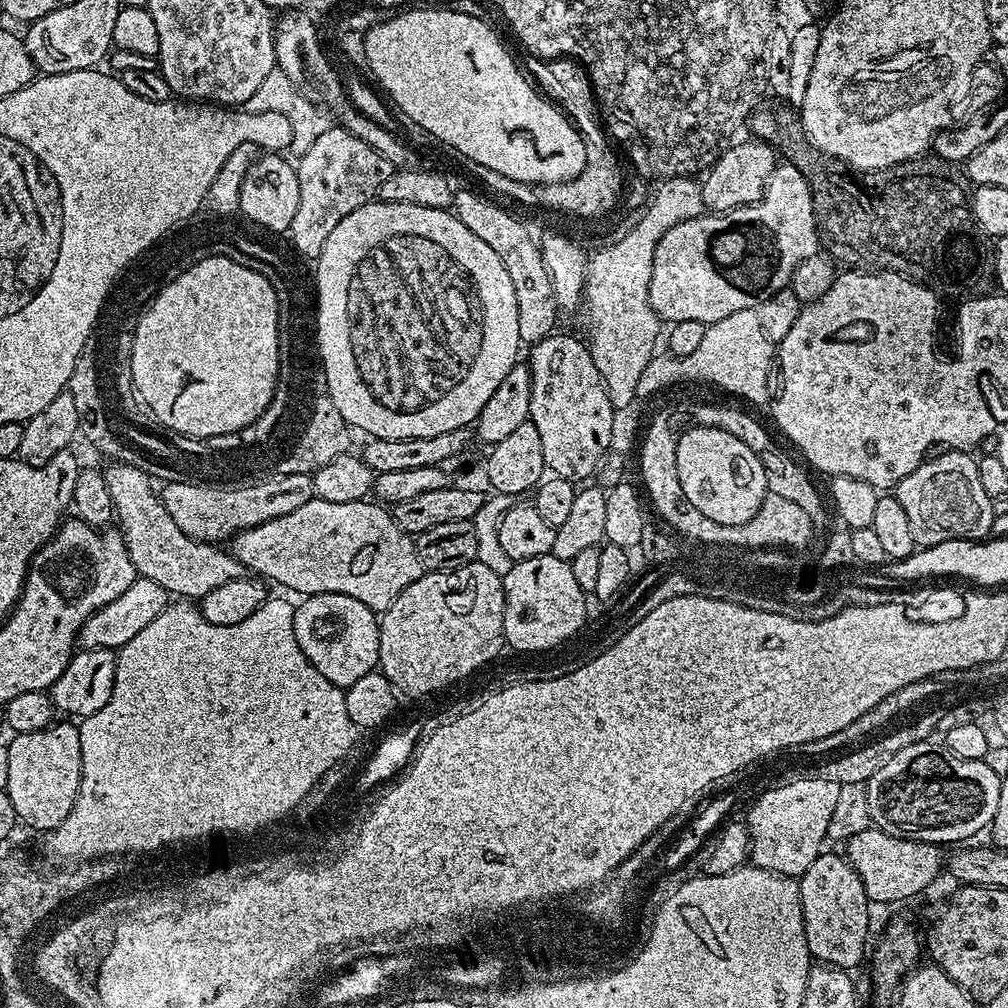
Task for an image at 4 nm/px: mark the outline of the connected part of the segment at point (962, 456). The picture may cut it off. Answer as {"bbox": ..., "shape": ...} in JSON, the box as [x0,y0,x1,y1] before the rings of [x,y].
{"bbox":[894,450,992,548],"shape":[[[944,450],[941,453],[941,456],[925,459],[913,472],[906,474],[906,478],[899,480],[894,489],[898,502],[902,502],[902,510],[906,510],[910,534],[914,534],[914,542],[920,548],[938,546],[938,542],[951,540],[983,541],[992,531],[992,499],[982,487],[977,457],[964,450]]]}

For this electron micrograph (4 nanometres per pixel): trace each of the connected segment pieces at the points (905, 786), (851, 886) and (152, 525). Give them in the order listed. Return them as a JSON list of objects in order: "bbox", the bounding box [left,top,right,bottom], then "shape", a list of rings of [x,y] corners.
[{"bbox":[866,738,1000,846],"shape":[[[916,738],[912,744],[906,746],[904,750],[900,750],[873,777],[869,778],[866,783],[866,802],[870,802],[870,818],[873,825],[882,829],[886,834],[894,834],[903,840],[921,840],[922,842],[930,842],[931,844],[938,844],[941,846],[959,845],[961,842],[968,842],[971,836],[976,836],[980,831],[987,829],[991,825],[994,818],[994,810],[998,810],[998,794],[1000,793],[1000,776],[994,774],[986,766],[986,762],[982,760],[971,760],[970,758],[958,758],[949,748],[944,747],[943,743],[936,742],[931,744],[928,740]]]},{"bbox":[798,850,870,970],"shape":[[[829,850],[821,851],[814,862],[798,877],[800,885],[800,905],[802,906],[802,918],[804,919],[804,933],[806,934],[806,946],[808,955],[813,961],[821,964],[829,964],[831,968],[853,970],[864,960],[864,947],[868,944],[868,908],[870,901],[864,893],[862,878],[848,865],[843,855],[835,856]]]},{"bbox":[103,462,246,602],"shape":[[[114,462],[103,471],[108,492],[112,500],[112,510],[118,531],[126,542],[130,562],[134,562],[137,577],[145,576],[176,598],[188,602],[199,602],[206,594],[226,582],[234,582],[246,576],[246,569],[236,556],[216,544],[205,544],[195,540],[182,530],[178,530],[174,518],[166,514],[163,499],[152,489],[153,477],[136,468],[132,462]]]}]

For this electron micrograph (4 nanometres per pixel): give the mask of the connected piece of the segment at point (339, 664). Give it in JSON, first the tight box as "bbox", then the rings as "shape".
{"bbox":[294,594,380,689],"shape":[[[314,594],[303,597],[295,605],[294,638],[302,646],[302,654],[334,686],[346,689],[358,678],[377,671],[380,662],[380,622],[358,598],[346,594]]]}

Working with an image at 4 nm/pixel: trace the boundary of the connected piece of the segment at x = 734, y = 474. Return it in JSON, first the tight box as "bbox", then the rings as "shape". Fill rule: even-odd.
{"bbox":[676,426,769,526],"shape":[[[703,426],[685,429],[676,441],[676,465],[682,494],[686,494],[688,502],[706,514],[706,518],[714,518],[714,522],[722,522],[722,526],[750,522],[750,518],[765,507],[769,495],[766,470],[758,454],[754,454],[742,438],[734,438],[734,434],[726,434],[726,430]]]}

